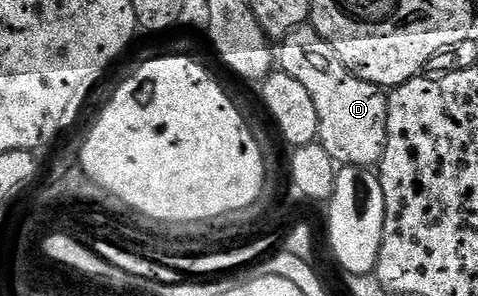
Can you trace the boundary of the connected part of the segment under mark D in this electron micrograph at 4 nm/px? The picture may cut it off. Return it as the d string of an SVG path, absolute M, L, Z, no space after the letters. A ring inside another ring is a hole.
M309 24L301 25L299 29L292 30L287 37L281 38L279 45L282 46L277 46L276 49L277 68L283 73L292 75L292 79L297 79L304 86L316 107L316 119L318 120L317 144L322 145L324 151L328 151L330 158L339 166L377 166L382 159L382 152L386 146L387 94L379 86L354 76L346 68L346 64L340 59L340 55L336 55L333 47Z

